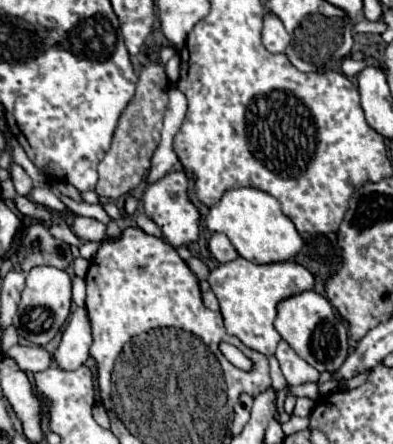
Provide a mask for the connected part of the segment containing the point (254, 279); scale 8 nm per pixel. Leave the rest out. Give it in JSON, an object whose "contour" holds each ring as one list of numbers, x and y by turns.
{"contour":[[238,257,234,261,218,265,210,273,208,283,220,301,220,313,224,317,226,331,238,337,248,349,254,349,270,357,274,355,276,345,280,341,280,335,274,329,274,317,276,317,276,307,280,299,284,299,286,295,296,295,296,293,312,289,314,277,306,267,294,261,256,265,246,261,244,257]]}

